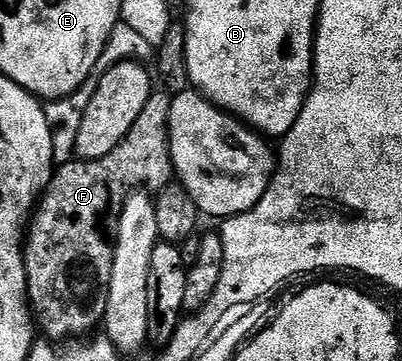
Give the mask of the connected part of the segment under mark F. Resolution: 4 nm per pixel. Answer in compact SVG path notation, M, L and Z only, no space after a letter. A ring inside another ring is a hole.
M151 92L148 104L144 104L136 124L128 128L128 136L100 160L75 160L61 163L55 169L53 178L46 185L41 199L33 211L28 233L24 238L26 255L26 293L30 296L30 309L37 329L42 330L50 340L78 340L103 325L108 304L108 284L112 274L114 247L102 231L102 221L110 209L121 207L126 197L135 188L159 192L170 185L175 177L174 165L170 159L170 133L168 116L172 112L171 95L166 92Z

